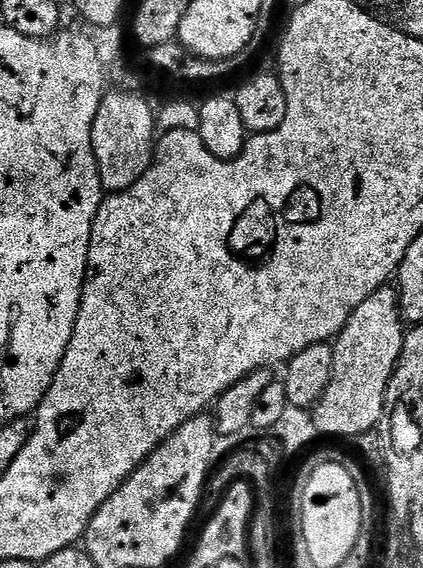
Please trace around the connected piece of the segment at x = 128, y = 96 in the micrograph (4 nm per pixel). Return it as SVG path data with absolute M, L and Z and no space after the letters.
M112 90L98 106L92 127L92 145L100 184L105 193L124 192L134 186L134 182L138 182L138 178L142 178L152 164L152 139L156 134L158 136L157 113L143 98L143 95L134 92Z

